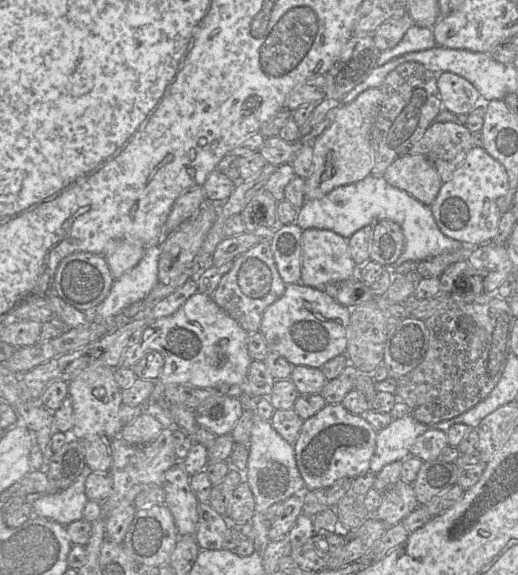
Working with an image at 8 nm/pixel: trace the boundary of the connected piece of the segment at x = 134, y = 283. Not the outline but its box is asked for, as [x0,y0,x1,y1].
[83,245,161,321]

